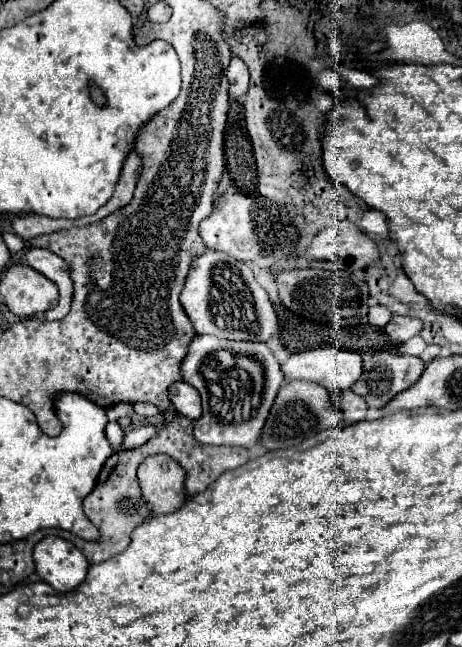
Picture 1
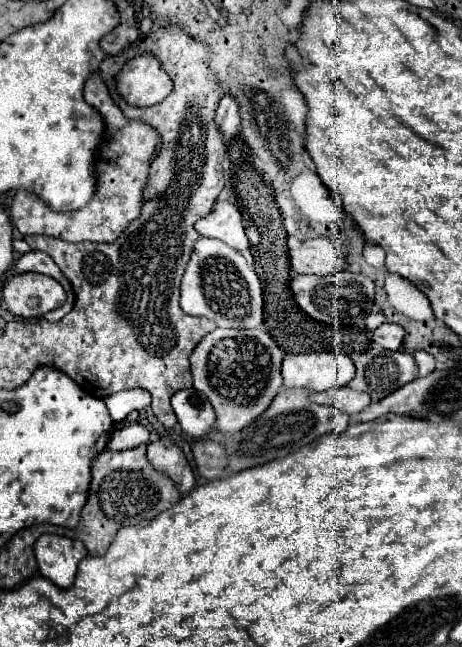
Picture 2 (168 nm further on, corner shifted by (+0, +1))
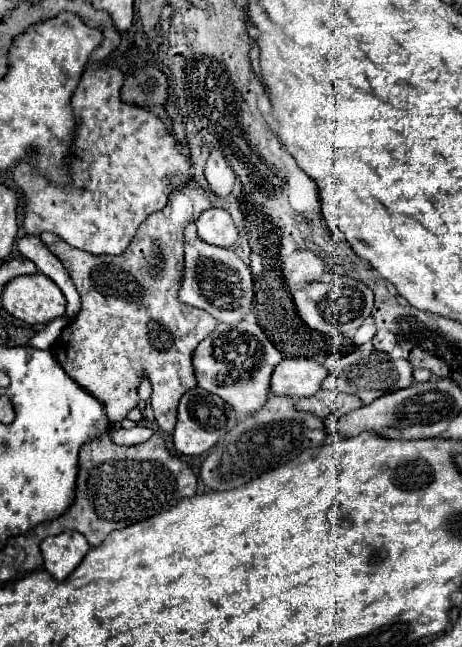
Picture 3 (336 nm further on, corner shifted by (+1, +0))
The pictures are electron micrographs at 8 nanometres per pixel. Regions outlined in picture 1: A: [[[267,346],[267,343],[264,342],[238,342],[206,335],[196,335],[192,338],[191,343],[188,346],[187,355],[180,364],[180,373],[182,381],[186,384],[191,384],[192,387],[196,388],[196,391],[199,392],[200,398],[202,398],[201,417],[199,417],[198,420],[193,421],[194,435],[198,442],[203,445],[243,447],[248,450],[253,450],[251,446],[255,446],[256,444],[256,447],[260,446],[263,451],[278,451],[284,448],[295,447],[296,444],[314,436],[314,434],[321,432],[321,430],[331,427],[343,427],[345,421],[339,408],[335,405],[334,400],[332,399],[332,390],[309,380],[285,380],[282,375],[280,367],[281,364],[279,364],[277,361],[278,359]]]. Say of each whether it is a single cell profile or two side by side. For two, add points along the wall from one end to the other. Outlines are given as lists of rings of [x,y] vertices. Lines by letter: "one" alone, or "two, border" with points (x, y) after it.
A: two, border (285, 380), (280, 385), (262, 425), (259, 437), (260, 445)

